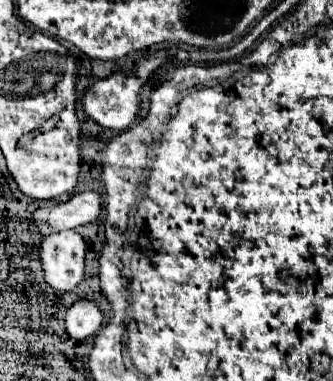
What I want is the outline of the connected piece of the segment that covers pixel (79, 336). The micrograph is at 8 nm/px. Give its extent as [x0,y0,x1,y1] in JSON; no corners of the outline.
[64,300,104,342]

